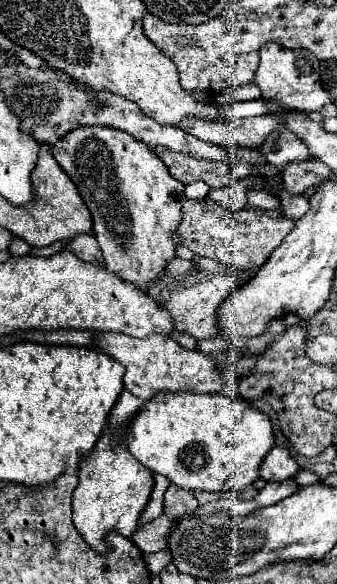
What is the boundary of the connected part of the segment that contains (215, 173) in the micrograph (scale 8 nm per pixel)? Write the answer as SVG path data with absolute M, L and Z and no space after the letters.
M157 147L155 153L159 155L159 159L163 159L163 163L169 167L171 175L177 177L181 183L193 183L193 181L203 181L207 183L211 189L219 189L225 187L229 183L233 183L231 177L231 167L227 167L221 161L209 161L209 159L193 159L189 155L177 153L177 151L169 151L165 147Z

